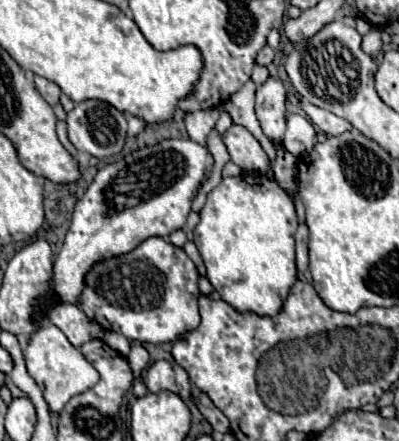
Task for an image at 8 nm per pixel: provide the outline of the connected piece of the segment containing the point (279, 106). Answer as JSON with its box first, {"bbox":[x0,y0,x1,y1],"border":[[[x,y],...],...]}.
{"bbox":[257,76,285,146],"border":[[[269,76],[267,82],[263,82],[257,88],[257,118],[261,122],[261,128],[265,136],[277,144],[283,146],[283,130],[285,130],[285,88],[279,76]]]}

